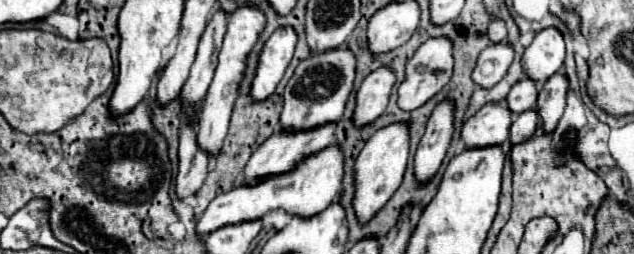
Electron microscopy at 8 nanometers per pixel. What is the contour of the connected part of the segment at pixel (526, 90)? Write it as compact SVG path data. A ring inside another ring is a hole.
M531 79L515 83L507 95L507 107L511 113L529 111L535 107L535 101L537 101L537 83Z

